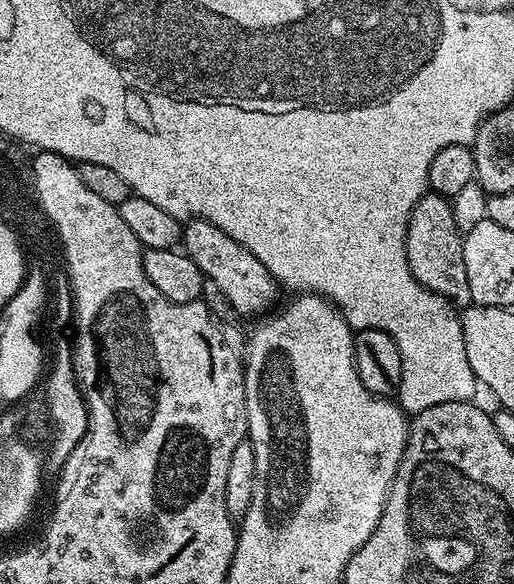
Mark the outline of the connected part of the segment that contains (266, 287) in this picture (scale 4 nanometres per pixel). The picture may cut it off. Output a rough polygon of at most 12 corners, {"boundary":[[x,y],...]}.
{"boundary":[[203,219],[180,243],[240,314],[275,306],[279,284],[228,233]]}

